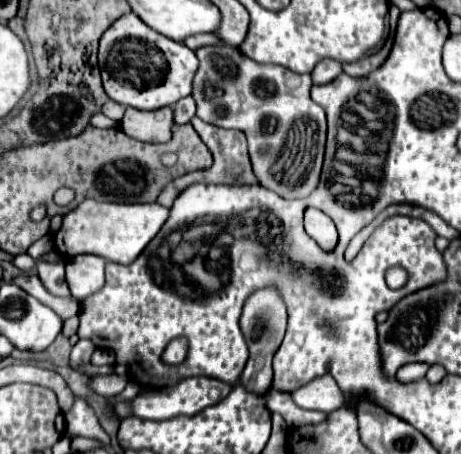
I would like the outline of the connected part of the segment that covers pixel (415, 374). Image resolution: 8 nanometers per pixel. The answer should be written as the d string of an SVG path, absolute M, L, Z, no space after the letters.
M407 363L403 365L399 371L397 371L397 379L401 383L413 383L413 381L419 381L425 377L429 365L427 363Z

